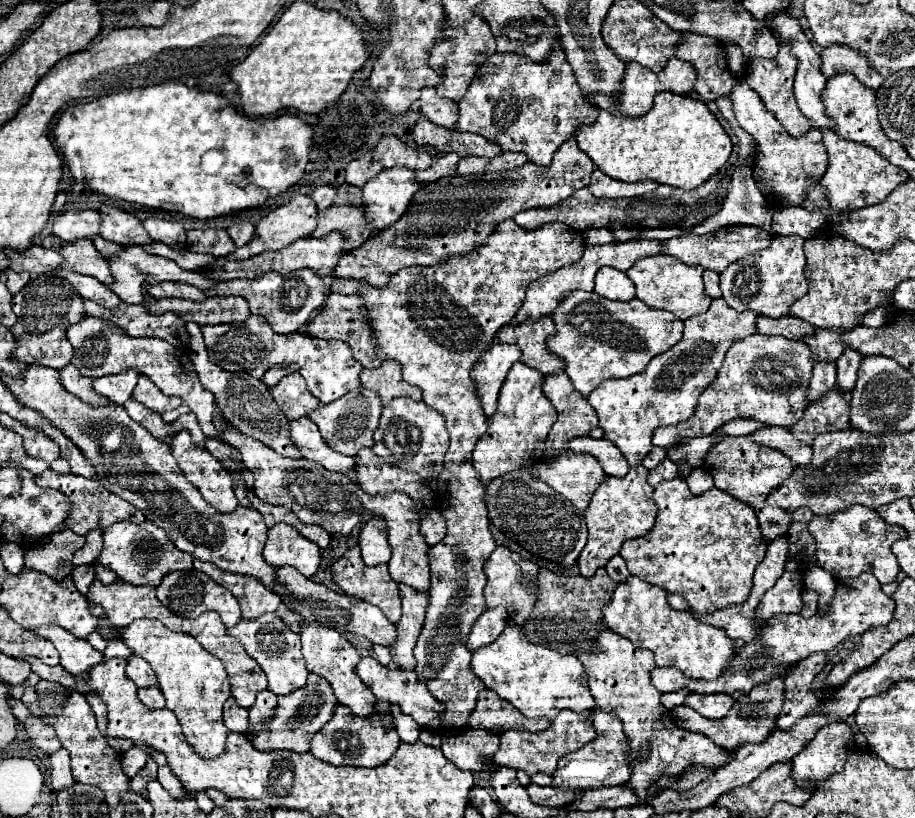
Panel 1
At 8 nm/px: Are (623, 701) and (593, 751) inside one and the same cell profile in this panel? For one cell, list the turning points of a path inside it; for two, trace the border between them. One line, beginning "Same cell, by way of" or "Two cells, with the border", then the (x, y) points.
Two cells, with the border (594, 709), (613, 712), (623, 724), (624, 734), (629, 744), (628, 766), (630, 766), (631, 770), (630, 779), (624, 785)

